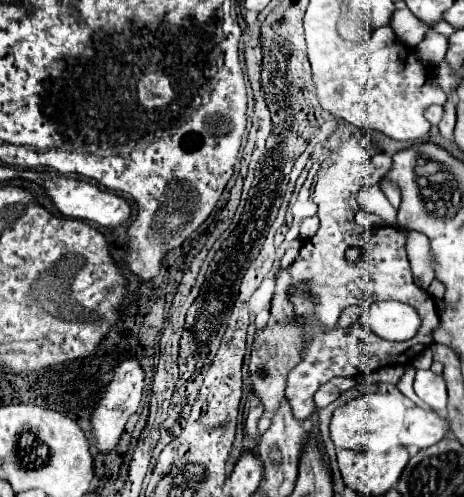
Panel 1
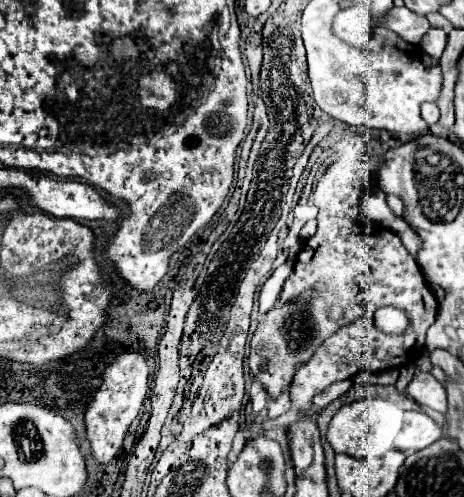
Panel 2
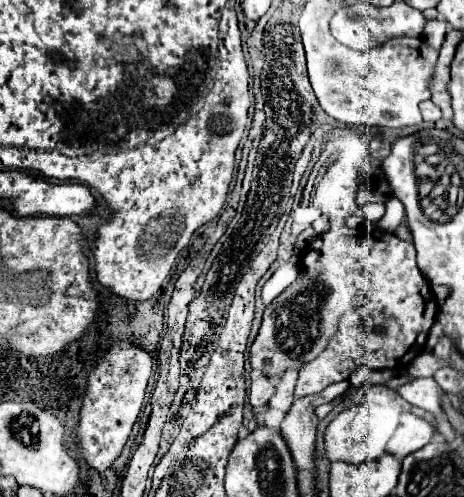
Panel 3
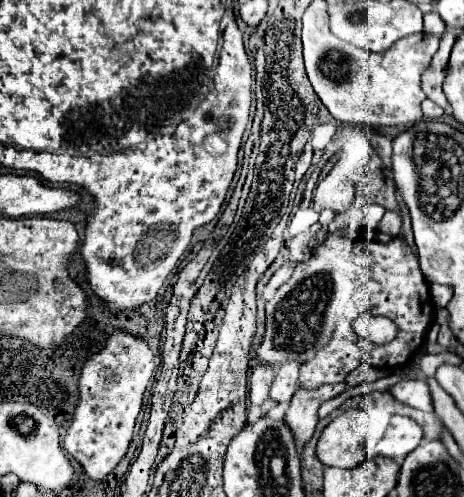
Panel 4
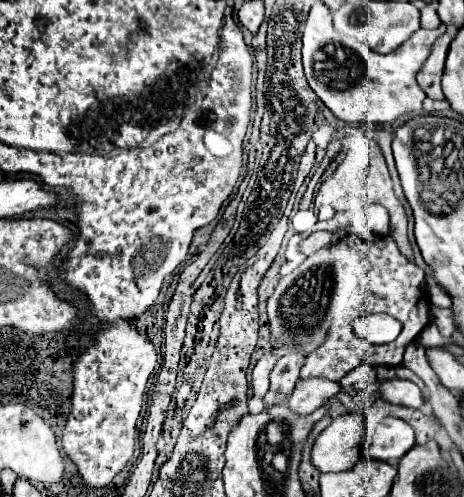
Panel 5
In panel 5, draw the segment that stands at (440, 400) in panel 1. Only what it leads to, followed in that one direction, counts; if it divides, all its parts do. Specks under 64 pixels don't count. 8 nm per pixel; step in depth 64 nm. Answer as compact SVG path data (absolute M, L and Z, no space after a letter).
M386 380L380 388L378 388L380 396L392 404L400 404L400 406L408 406L408 408L422 408L426 404L426 396L424 392L410 380Z

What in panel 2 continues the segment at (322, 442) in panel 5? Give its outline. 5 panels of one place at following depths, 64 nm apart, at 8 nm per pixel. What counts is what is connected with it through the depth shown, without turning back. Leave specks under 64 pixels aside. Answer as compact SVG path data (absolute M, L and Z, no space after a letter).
M362 398L352 404L342 406L334 418L330 420L328 428L328 442L332 444L336 454L350 454L356 458L372 458L382 456L384 452L394 448L394 438L402 430L402 416L404 410L394 406L382 398Z

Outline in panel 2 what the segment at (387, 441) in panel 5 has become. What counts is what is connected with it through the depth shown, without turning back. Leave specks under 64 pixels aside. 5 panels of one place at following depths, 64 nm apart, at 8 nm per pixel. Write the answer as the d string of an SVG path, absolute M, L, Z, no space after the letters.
M410 410L404 416L404 428L398 434L394 446L406 454L414 454L444 436L444 428L440 428L428 414Z

